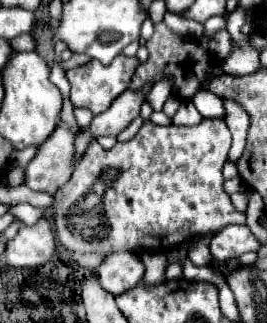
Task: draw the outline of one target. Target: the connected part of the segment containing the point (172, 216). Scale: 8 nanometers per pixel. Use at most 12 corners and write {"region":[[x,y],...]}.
{"region":[[223,119],[97,141],[59,187],[73,253],[243,225]]}

